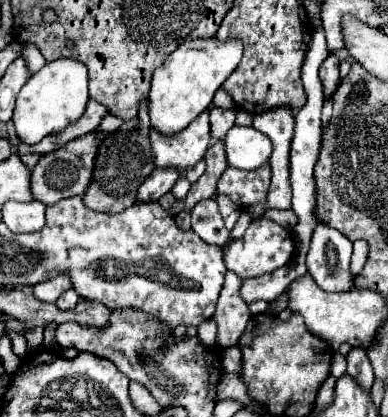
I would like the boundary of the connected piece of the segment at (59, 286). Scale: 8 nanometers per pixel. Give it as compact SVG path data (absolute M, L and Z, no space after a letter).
M62 275L62 277L50 279L50 281L46 281L46 283L34 285L34 287L32 287L32 293L34 293L34 297L36 297L38 301L56 303L58 297L60 297L66 289L70 289L70 287L72 287L72 285L70 285L70 279L68 279L66 275Z

